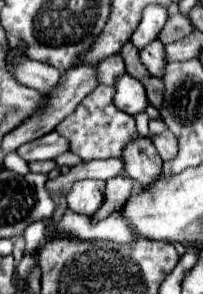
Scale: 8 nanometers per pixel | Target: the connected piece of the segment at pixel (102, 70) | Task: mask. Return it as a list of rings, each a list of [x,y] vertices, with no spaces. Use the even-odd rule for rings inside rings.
[[[115,54],[115,56],[111,56],[111,58],[101,60],[101,64],[97,66],[97,72],[99,72],[99,82],[101,82],[101,84],[113,86],[113,84],[119,80],[119,76],[123,76],[127,70],[125,70],[123,58],[121,58],[119,54]]]

